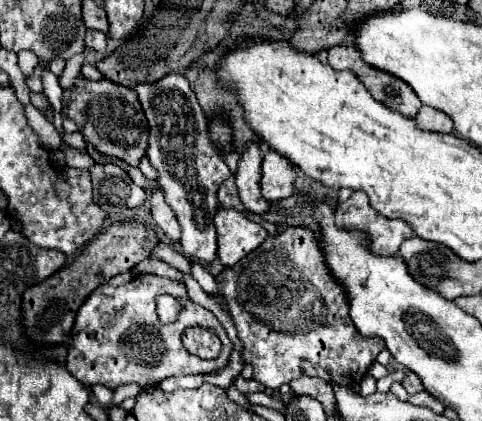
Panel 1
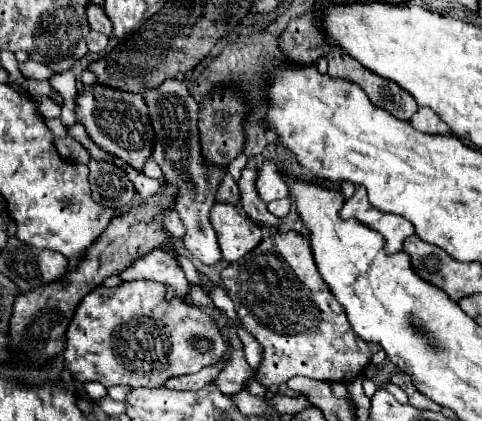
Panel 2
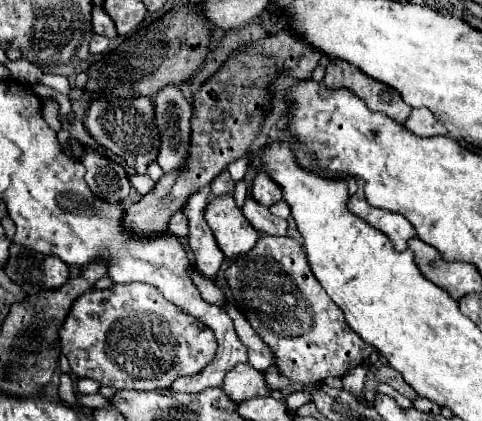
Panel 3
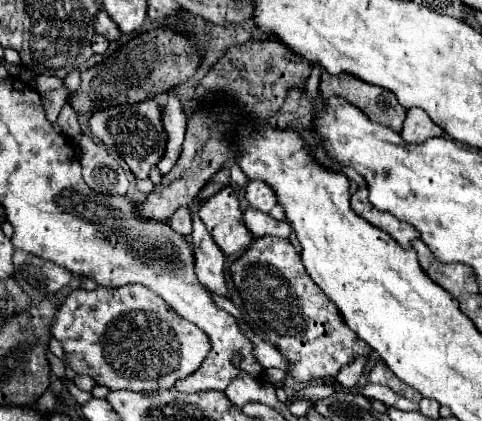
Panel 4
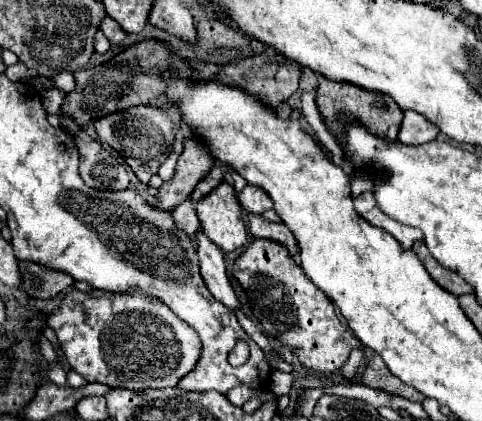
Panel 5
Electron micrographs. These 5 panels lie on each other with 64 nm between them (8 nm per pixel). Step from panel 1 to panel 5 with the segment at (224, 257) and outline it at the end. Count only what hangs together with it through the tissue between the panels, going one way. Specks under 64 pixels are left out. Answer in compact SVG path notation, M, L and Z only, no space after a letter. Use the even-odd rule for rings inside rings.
M222 182L220 188L198 202L196 212L204 234L224 252L234 252L248 242L242 208L232 184Z

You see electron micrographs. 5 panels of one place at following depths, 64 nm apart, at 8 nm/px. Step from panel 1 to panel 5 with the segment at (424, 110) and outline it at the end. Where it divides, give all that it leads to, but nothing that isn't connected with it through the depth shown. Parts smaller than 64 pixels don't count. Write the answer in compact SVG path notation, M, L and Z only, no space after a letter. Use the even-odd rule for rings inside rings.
M412 110L404 112L402 128L398 134L400 142L404 142L404 144L426 144L430 140L436 140L438 134L440 134L440 130L436 126L432 126L430 120L426 120L418 112L412 112Z

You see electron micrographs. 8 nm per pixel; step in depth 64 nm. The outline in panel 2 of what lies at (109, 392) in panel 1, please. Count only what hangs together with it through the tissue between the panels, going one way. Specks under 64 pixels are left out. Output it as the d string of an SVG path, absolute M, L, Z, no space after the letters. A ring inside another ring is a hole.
M88 382L84 384L84 392L92 398L92 400L102 400L106 396L106 388L102 384L96 384L96 382Z

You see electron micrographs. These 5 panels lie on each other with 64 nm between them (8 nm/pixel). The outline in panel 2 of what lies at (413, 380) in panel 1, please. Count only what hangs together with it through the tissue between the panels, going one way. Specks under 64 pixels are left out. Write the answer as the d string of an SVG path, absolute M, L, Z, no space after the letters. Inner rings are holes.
M396 372L396 374L392 376L392 382L394 382L394 384L398 384L402 390L406 390L406 394L408 394L408 396L412 396L412 394L416 392L416 386L412 384L412 378L410 378L408 374Z

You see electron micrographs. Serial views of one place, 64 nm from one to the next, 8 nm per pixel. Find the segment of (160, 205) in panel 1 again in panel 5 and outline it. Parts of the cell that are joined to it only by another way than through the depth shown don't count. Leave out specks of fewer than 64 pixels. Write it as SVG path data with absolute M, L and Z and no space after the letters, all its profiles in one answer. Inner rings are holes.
M186 200L184 204L176 206L172 212L172 218L176 218L176 228L184 230L188 236L192 236L200 228L200 220L196 216L196 208L192 200Z

